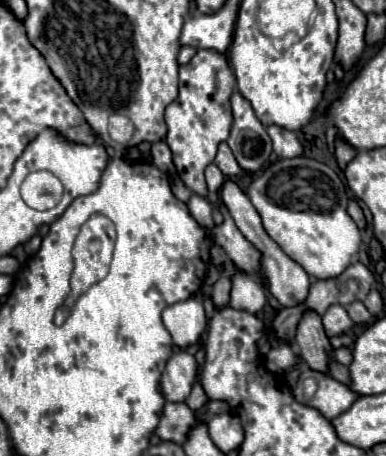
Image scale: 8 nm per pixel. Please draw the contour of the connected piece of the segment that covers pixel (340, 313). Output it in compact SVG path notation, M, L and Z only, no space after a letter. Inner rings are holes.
M330 305L330 309L322 317L322 323L326 325L326 335L328 337L342 335L342 333L350 331L352 325L354 325L342 305Z

